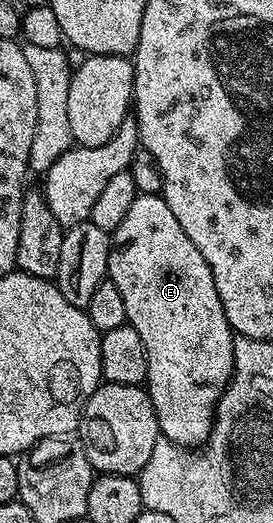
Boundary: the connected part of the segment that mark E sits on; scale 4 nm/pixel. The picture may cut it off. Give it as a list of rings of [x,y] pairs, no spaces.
[[[139,194],[124,221],[112,232],[106,270],[116,289],[120,289],[120,297],[124,297],[127,324],[136,329],[140,341],[144,341],[148,357],[144,389],[150,394],[161,438],[179,447],[197,448],[197,443],[211,438],[214,413],[234,373],[236,332],[230,328],[228,317],[224,317],[224,305],[220,305],[208,261],[204,261],[200,249],[188,241],[188,233],[180,229],[180,221],[176,221],[161,194]]]

